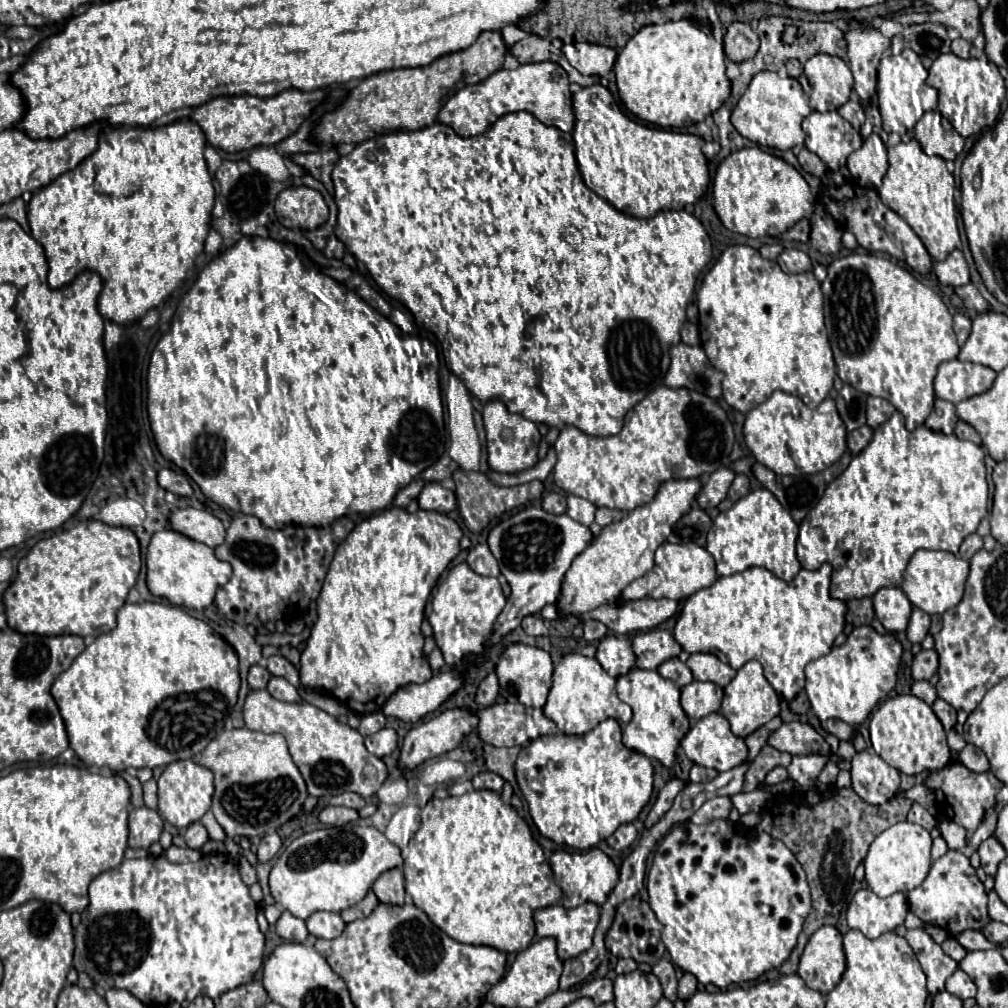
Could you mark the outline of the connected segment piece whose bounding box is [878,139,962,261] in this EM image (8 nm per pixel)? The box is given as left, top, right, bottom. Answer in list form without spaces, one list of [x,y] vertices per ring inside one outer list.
[[[916,139],[888,147],[888,163],[884,185],[878,191],[880,199],[914,229],[934,261],[944,261],[954,249],[962,246],[956,223],[952,173],[942,157],[928,157],[920,145],[916,145]]]

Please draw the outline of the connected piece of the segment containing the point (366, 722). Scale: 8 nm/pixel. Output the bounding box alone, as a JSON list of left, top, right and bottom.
[358,711,386,737]

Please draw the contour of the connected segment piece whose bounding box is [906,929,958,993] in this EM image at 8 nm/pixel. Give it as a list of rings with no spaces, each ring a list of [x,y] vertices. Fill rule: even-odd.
[[[924,929],[908,931],[906,939],[912,945],[912,949],[928,977],[928,991],[930,993],[942,991],[946,979],[958,969],[958,963],[952,957],[948,957],[942,951],[942,947]]]

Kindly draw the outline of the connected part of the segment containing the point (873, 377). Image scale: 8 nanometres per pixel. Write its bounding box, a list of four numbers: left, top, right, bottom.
[824,253,960,429]

